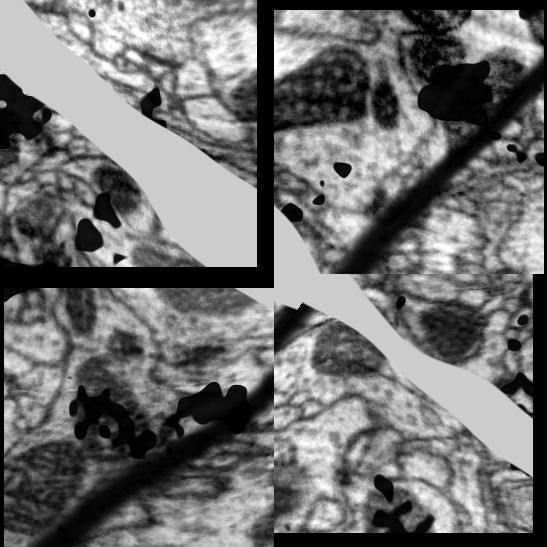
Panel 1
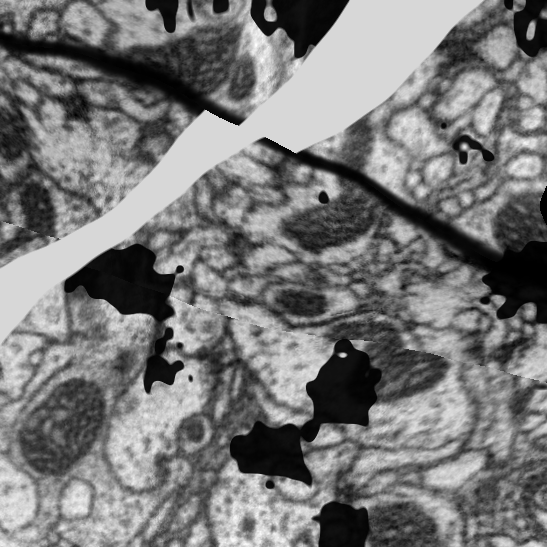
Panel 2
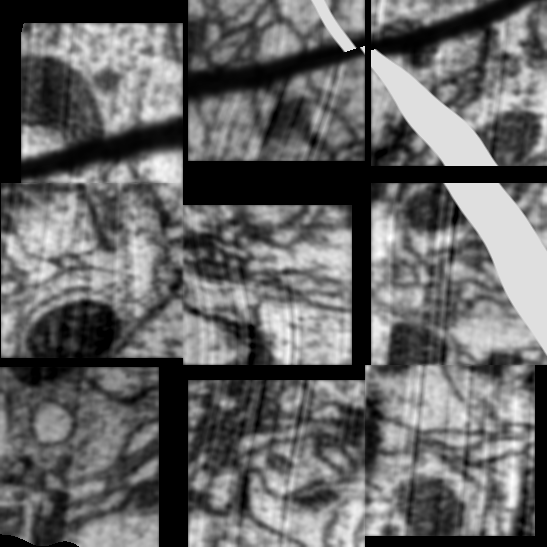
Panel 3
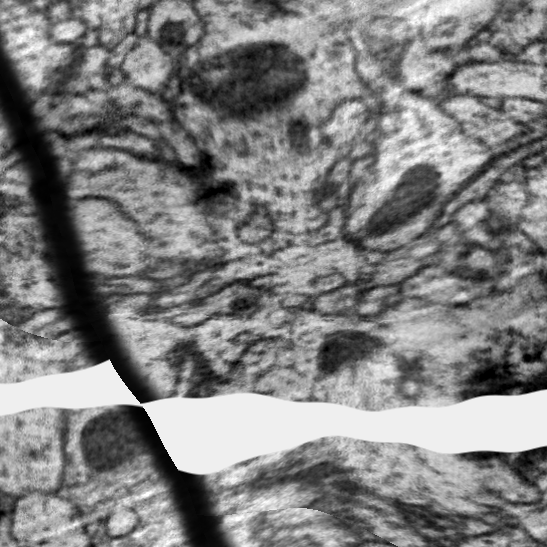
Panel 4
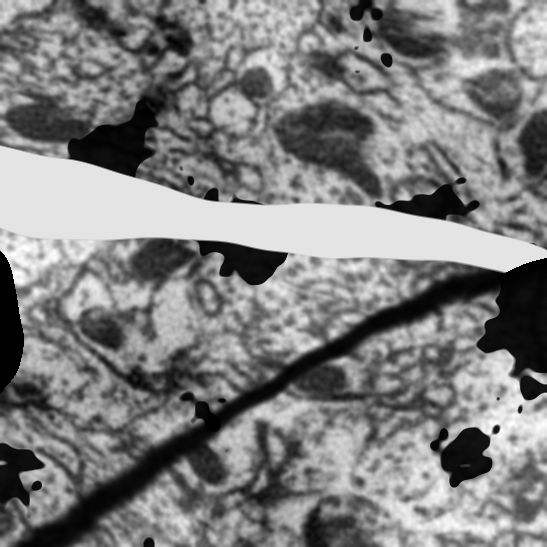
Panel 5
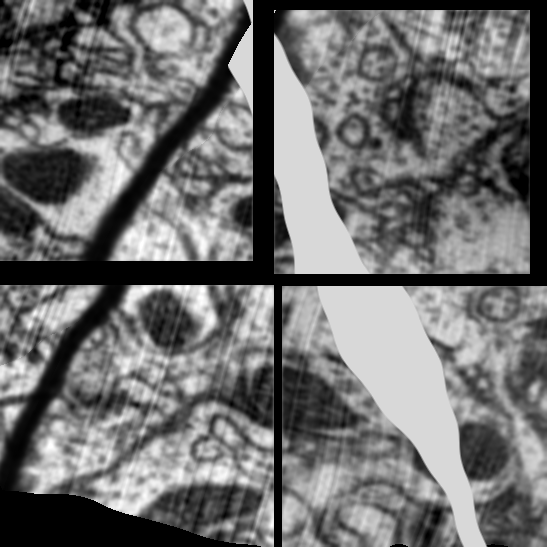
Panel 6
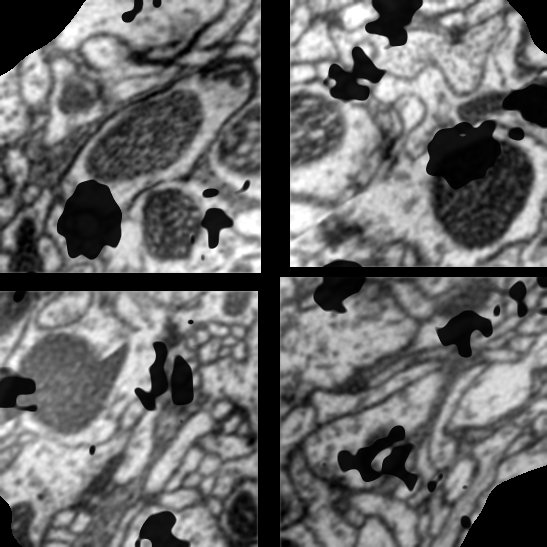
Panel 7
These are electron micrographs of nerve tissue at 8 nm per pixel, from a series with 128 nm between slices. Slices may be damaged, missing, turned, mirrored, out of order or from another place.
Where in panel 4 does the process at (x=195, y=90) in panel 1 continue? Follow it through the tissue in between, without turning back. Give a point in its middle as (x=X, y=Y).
(x=176, y=24)

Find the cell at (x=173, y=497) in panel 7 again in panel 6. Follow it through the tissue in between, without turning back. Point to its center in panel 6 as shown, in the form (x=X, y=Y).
(x=463, y=72)

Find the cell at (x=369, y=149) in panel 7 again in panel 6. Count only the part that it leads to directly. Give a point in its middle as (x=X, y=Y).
(x=147, y=239)

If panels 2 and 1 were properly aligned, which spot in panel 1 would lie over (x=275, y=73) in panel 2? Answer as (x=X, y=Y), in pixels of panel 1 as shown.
(x=424, y=130)

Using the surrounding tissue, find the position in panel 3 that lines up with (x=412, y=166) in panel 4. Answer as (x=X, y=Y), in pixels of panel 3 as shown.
(x=514, y=115)

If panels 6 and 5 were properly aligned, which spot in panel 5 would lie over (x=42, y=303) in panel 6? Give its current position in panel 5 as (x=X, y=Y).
(x=111, y=431)

